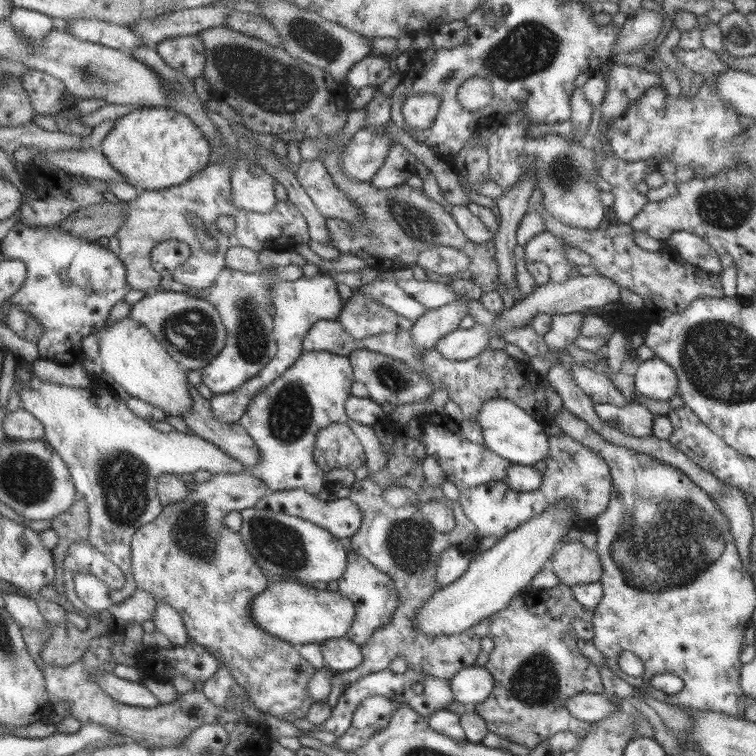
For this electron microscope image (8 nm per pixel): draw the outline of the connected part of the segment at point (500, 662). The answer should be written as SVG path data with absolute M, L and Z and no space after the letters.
M562 583L548 589L547 602L542 598L516 593L507 608L489 617L488 637L494 641L494 650L489 654L485 668L494 678L495 686L484 702L470 707L485 720L489 731L532 750L557 734L556 732L564 730L574 732L580 742L587 738L591 722L574 717L566 708L566 698L582 692L604 693L604 686L599 668L579 650L578 638L573 628L573 621L578 618L587 618L591 621L593 612L574 599L571 586Z

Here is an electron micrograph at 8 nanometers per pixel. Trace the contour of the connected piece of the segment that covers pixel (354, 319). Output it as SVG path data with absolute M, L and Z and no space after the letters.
M353 290L352 297L344 302L344 308L336 320L356 340L384 332L411 330L414 323L356 290Z

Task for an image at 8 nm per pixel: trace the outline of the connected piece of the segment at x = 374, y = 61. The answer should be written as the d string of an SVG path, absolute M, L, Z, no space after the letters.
M370 54L352 65L345 82L357 89L364 86L379 88L392 75L390 61L386 62L383 56Z

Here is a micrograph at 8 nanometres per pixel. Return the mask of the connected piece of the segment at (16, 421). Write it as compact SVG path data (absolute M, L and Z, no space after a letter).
M22 408L8 412L2 422L2 428L8 439L29 441L45 438L45 428L42 422Z

